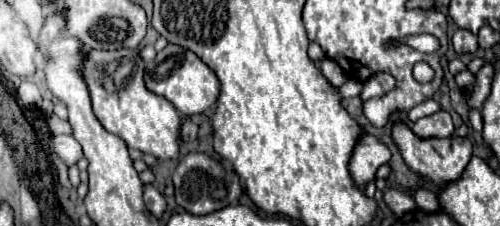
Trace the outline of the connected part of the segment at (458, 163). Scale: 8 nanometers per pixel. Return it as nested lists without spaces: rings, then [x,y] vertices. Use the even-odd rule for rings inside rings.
[[[401,122],[397,126],[393,126],[393,140],[397,142],[405,164],[419,176],[429,178],[433,184],[437,184],[439,188],[445,188],[447,184],[459,180],[459,176],[463,174],[463,168],[467,168],[471,156],[473,156],[473,146],[467,138],[429,138],[429,140],[421,140],[417,138],[407,122]]]

